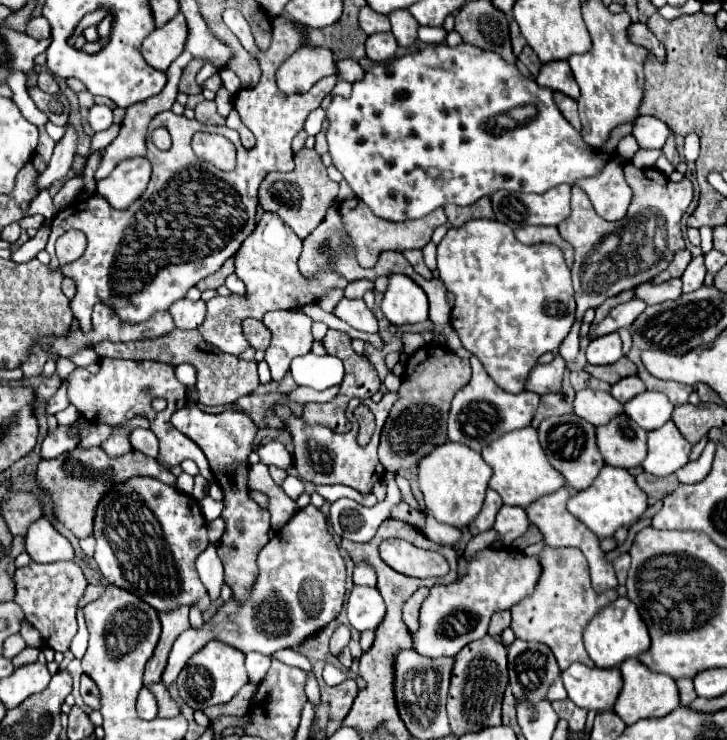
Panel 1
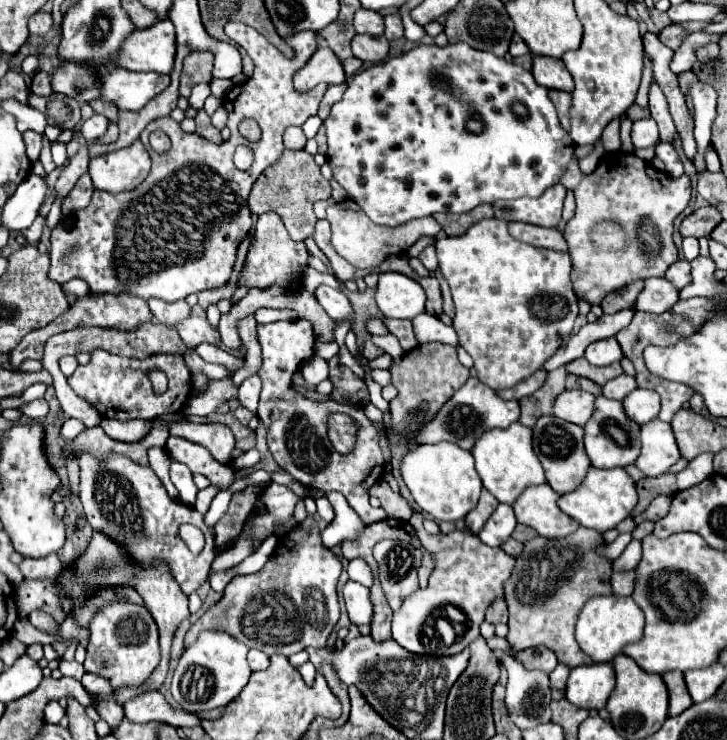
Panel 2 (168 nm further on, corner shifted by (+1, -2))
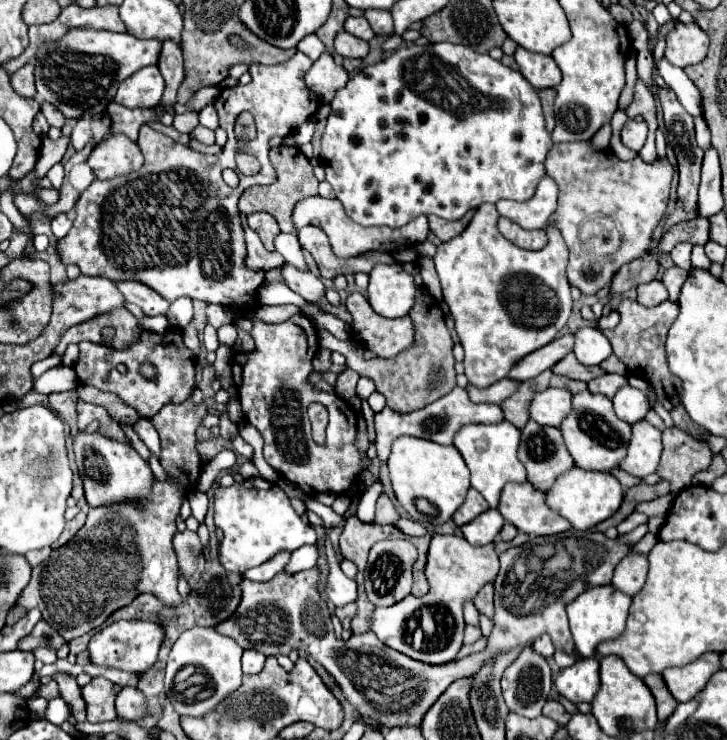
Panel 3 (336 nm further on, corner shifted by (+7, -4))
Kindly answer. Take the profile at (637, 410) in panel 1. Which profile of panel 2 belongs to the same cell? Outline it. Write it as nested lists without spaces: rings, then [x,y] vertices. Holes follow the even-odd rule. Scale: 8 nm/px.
[[[637,388],[635,392],[627,394],[627,398],[623,400],[623,406],[625,406],[627,416],[633,422],[647,424],[647,422],[651,422],[651,420],[657,418],[657,414],[661,410],[661,400],[659,400],[657,392]]]

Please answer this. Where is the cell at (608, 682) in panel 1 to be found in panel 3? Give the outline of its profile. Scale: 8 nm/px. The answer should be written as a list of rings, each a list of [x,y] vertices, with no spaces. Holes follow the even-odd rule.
[[[583,658],[577,660],[573,666],[559,672],[555,678],[555,688],[561,696],[571,700],[573,704],[591,702],[595,692],[599,690],[599,660],[597,658]]]

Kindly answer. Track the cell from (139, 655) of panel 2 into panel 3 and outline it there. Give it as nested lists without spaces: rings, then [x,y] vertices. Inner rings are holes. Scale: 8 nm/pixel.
[[[119,620],[101,628],[89,642],[89,660],[95,666],[107,666],[125,670],[131,674],[143,674],[157,662],[157,652],[163,640],[163,628],[157,622],[143,620]]]

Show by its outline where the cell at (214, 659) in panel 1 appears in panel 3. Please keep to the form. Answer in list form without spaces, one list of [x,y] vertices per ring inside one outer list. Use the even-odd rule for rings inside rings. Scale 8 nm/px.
[[[193,628],[179,636],[179,640],[173,644],[167,670],[165,670],[165,694],[167,700],[173,704],[175,712],[181,716],[205,716],[211,712],[217,704],[221,704],[231,692],[235,692],[241,686],[241,654],[243,648],[237,646],[229,636],[223,636],[215,632],[213,628]],[[187,666],[197,666],[199,680],[185,680],[183,686],[175,684],[175,674]],[[195,682],[195,684],[193,684]]]

